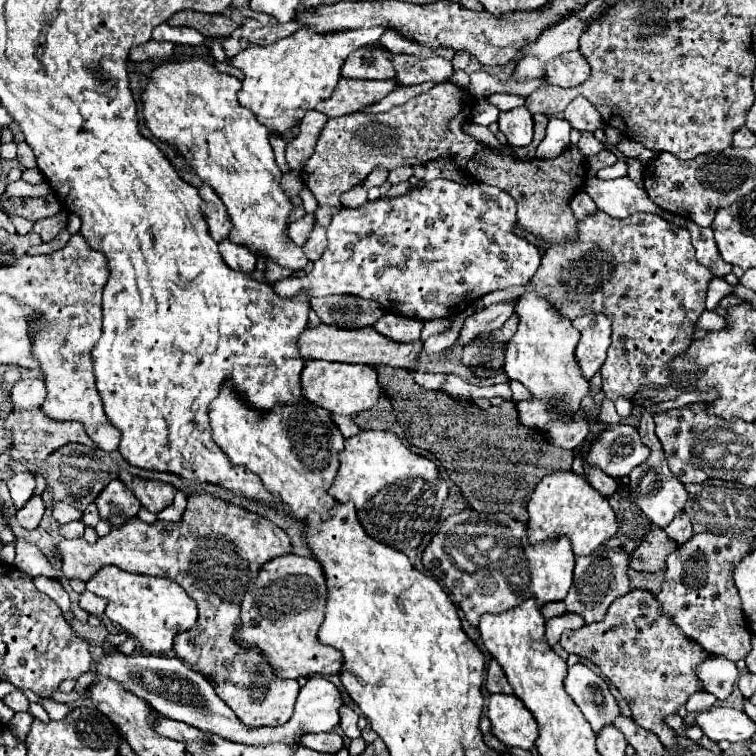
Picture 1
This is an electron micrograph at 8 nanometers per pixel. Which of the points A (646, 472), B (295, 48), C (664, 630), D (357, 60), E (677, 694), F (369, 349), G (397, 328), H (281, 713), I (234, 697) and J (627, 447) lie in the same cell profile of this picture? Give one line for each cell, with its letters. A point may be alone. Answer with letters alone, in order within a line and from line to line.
A
B
C E
D
F
G
H I
J

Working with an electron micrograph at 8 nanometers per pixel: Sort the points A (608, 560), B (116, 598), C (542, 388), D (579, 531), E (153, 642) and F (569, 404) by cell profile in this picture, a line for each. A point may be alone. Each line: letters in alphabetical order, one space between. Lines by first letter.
A
B E
C F
D

